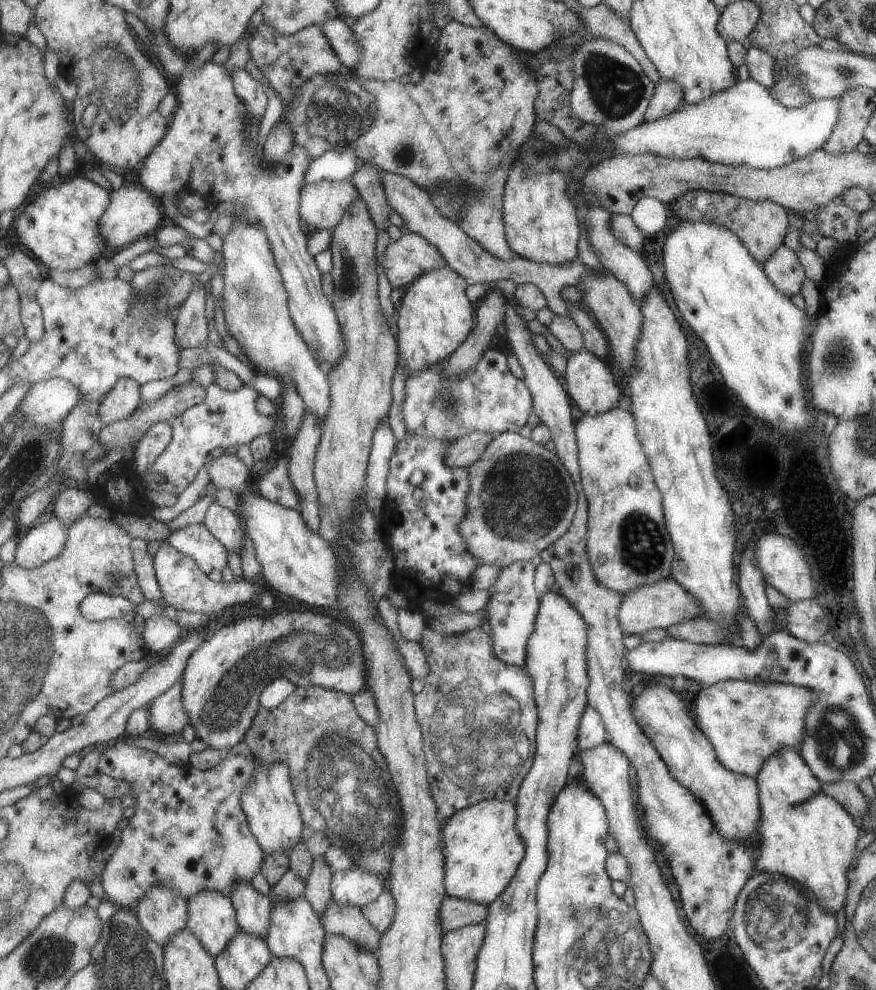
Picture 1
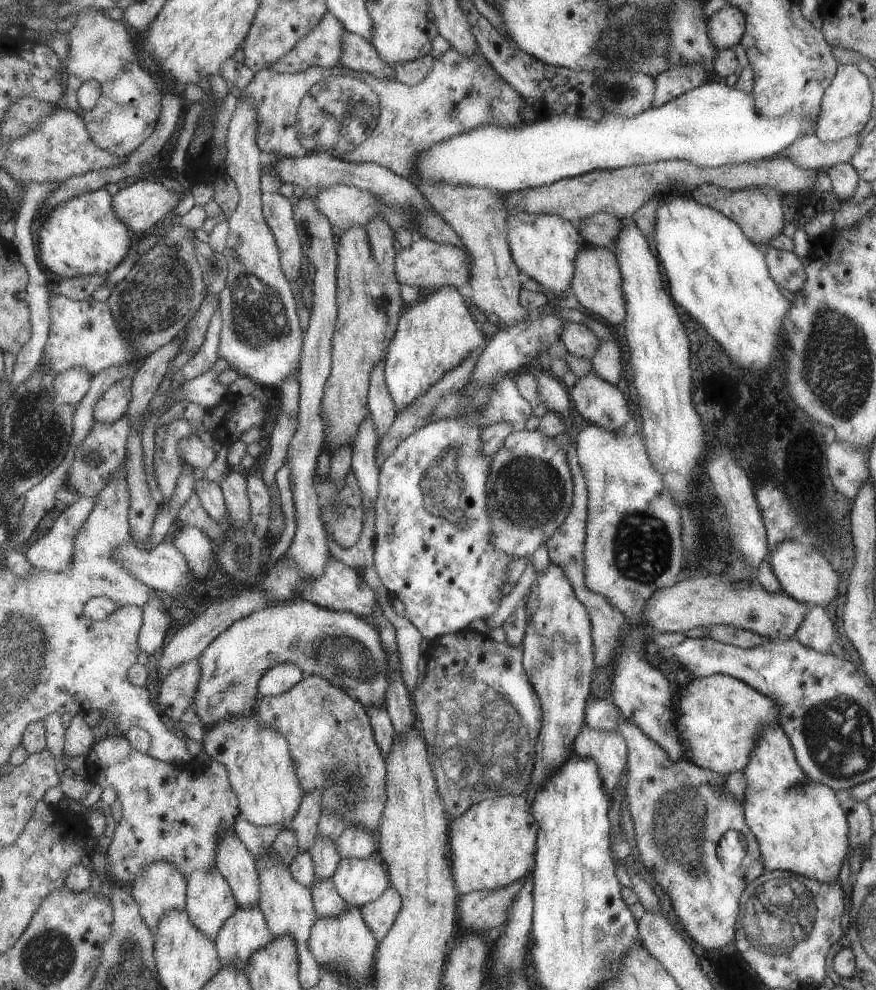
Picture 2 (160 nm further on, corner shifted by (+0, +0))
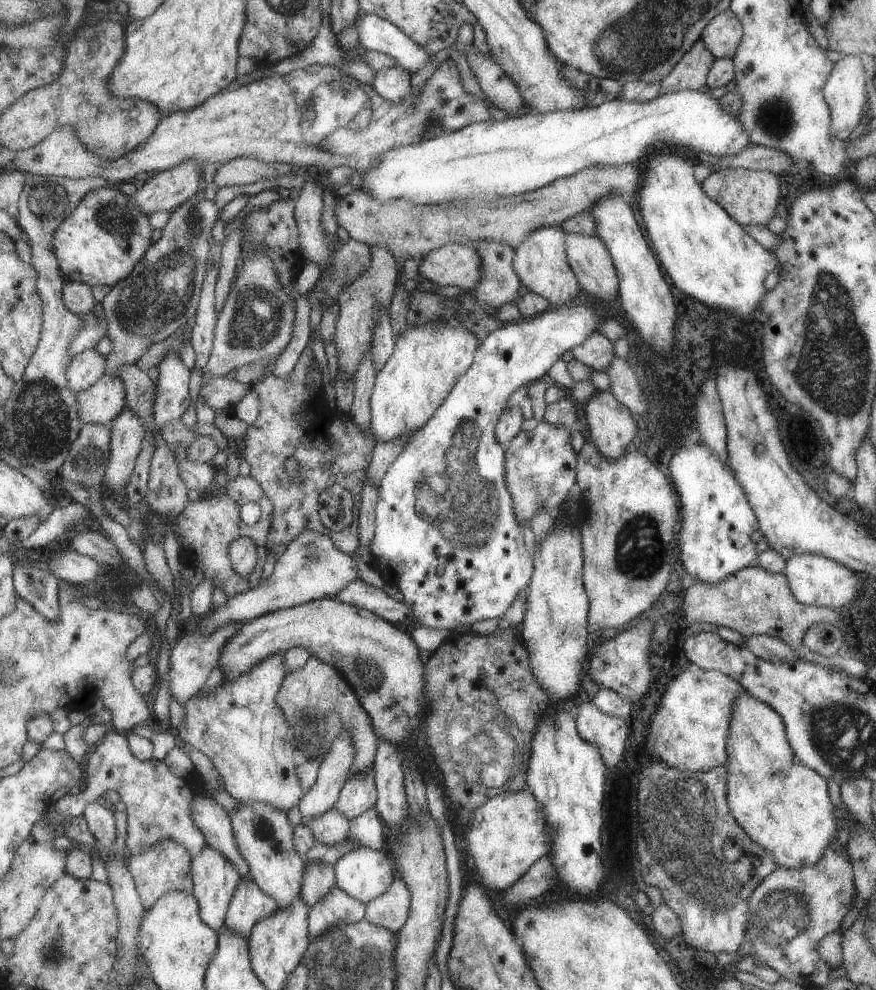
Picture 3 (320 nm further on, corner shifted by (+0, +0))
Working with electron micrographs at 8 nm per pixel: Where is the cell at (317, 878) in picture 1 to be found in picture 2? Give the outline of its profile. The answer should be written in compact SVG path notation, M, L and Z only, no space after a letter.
M319 838L315 840L315 846L310 850L313 864L315 864L316 880L313 883L318 883L323 880L334 879L335 872L341 864L341 854L335 846L335 842L329 838Z

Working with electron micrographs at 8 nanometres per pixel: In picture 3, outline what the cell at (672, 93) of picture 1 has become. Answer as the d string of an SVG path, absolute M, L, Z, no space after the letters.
M699 38L675 64L670 75L665 76L659 83L658 95L675 93L683 90L702 90L706 85L706 75L711 69L714 57Z

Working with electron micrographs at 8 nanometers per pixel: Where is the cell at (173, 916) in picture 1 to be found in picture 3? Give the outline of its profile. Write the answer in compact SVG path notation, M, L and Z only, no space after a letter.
M163 840L163 842L155 844L153 848L141 852L141 854L129 855L128 861L131 874L133 874L133 880L137 884L137 892L141 896L141 902L143 902L143 908L146 911L151 910L158 903L159 898L167 892L179 890L179 892L193 894L193 860L194 858L189 850L183 844L175 842L175 840Z

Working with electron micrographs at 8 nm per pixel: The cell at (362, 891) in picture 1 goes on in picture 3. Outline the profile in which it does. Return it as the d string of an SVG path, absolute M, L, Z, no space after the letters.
M385 849L349 850L334 868L338 887L362 904L383 895L395 880L393 860Z

